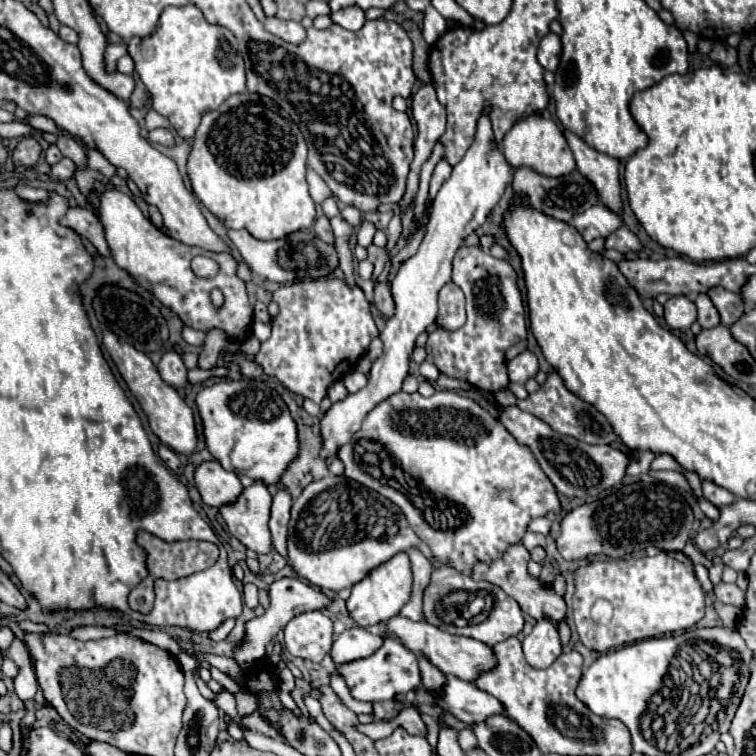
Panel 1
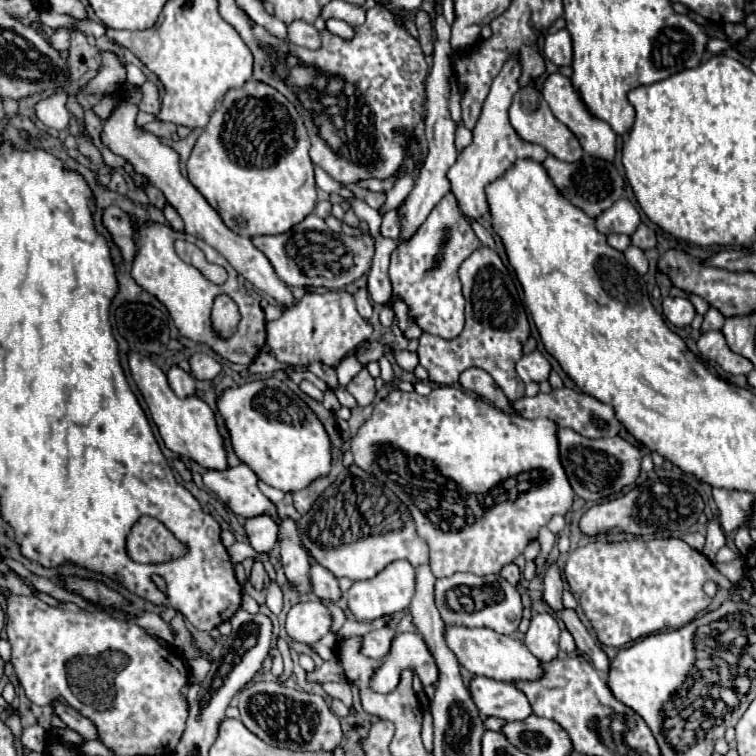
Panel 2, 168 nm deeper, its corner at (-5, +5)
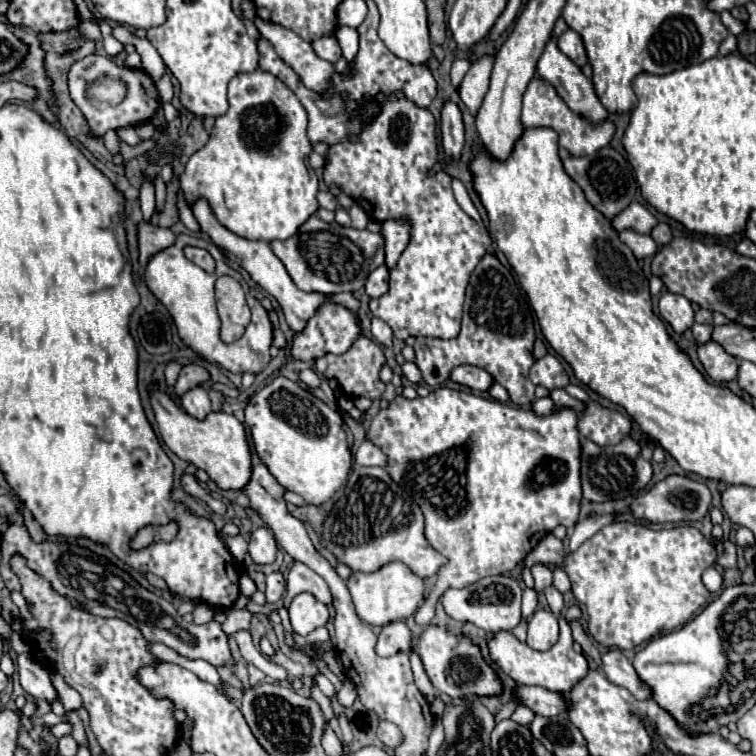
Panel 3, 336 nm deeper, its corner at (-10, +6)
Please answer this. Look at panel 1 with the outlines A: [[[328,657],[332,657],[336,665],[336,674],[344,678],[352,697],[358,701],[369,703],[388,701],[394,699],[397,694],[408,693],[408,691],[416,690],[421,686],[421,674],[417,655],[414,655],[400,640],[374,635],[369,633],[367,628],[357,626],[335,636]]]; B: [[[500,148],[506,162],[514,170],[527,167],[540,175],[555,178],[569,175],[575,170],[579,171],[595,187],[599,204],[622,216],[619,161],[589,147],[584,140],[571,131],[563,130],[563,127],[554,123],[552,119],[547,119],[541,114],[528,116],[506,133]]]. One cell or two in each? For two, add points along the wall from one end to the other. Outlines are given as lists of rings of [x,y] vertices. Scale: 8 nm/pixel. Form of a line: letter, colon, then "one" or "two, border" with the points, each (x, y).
A: two, border (384, 638), (379, 647), (367, 656), (342, 662), (336, 666)
B: two, border (564, 130), (563, 134), (577, 169)

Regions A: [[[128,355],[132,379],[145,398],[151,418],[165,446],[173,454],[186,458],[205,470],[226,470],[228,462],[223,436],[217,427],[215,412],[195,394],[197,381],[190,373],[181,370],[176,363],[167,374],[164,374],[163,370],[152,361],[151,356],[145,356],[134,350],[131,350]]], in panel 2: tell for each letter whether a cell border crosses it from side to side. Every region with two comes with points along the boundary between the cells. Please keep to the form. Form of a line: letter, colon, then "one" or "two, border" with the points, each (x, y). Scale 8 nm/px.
A: two, border (166, 374), (168, 385), (179, 397), (195, 395)

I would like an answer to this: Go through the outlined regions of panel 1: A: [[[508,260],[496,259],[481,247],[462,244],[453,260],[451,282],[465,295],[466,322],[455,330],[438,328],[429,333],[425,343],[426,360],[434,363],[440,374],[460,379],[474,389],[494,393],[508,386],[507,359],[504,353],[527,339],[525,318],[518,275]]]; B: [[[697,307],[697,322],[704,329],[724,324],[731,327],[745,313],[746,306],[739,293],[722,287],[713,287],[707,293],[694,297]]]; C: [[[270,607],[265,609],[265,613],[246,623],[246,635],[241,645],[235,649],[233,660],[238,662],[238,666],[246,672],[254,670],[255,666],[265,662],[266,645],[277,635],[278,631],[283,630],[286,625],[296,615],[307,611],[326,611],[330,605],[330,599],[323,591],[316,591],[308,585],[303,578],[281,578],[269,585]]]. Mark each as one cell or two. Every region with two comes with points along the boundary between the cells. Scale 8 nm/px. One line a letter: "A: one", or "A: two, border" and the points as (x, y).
A: one
B: two, border (707, 293), (717, 310), (721, 323)
C: one

